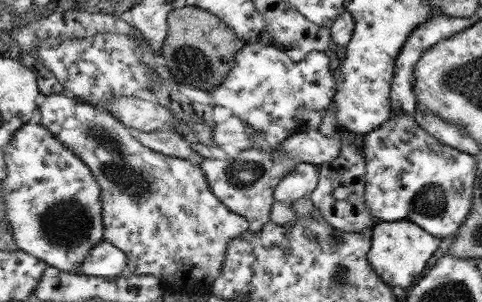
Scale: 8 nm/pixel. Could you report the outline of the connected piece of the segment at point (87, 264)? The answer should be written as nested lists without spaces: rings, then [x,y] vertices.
[[[102,241],[85,258],[80,273],[115,279],[128,268],[128,255],[111,242]]]

